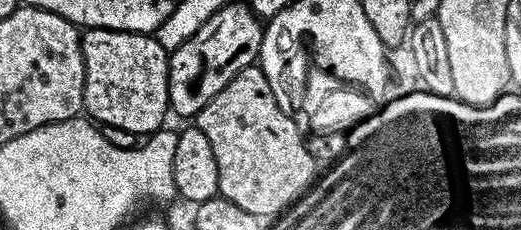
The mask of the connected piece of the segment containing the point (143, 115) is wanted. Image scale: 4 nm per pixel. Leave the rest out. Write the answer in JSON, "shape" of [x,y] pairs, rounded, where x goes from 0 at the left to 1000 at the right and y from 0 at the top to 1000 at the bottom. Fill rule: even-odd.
{"shape":[[[167,122],[155,139],[155,213],[163,274],[159,470],[188,543],[228,548],[228,565],[251,565],[278,600],[319,535],[317,500],[328,487],[324,230],[305,200],[299,152]]]}

